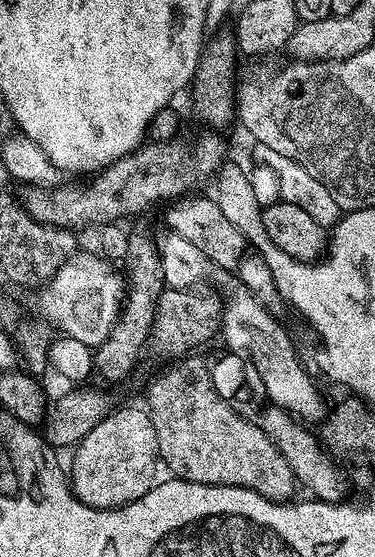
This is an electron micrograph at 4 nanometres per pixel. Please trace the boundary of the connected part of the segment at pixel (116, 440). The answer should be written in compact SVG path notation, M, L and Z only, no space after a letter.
M123 406L112 409L106 418L102 418L92 430L74 447L75 459L69 466L69 485L76 498L87 506L98 510L114 510L117 506L128 506L133 500L145 496L156 481L155 466L159 462L157 436L153 432L153 420L146 409L135 406Z

